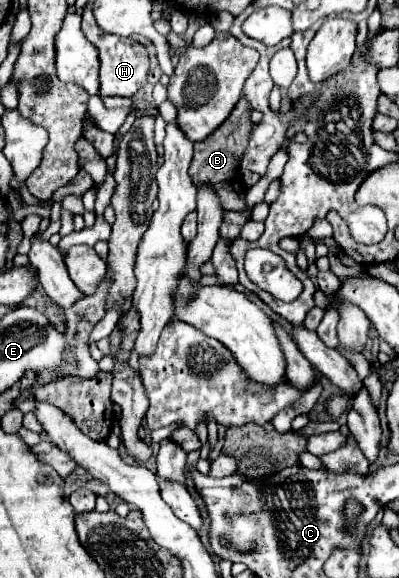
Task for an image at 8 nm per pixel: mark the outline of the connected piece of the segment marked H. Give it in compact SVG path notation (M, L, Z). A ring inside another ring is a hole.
M82 23L82 31L88 37L88 41L98 49L100 59L100 97L116 95L116 97L134 97L134 93L148 83L148 71L150 71L150 55L148 47L130 39L130 37L116 37L110 33L104 33L94 23Z

